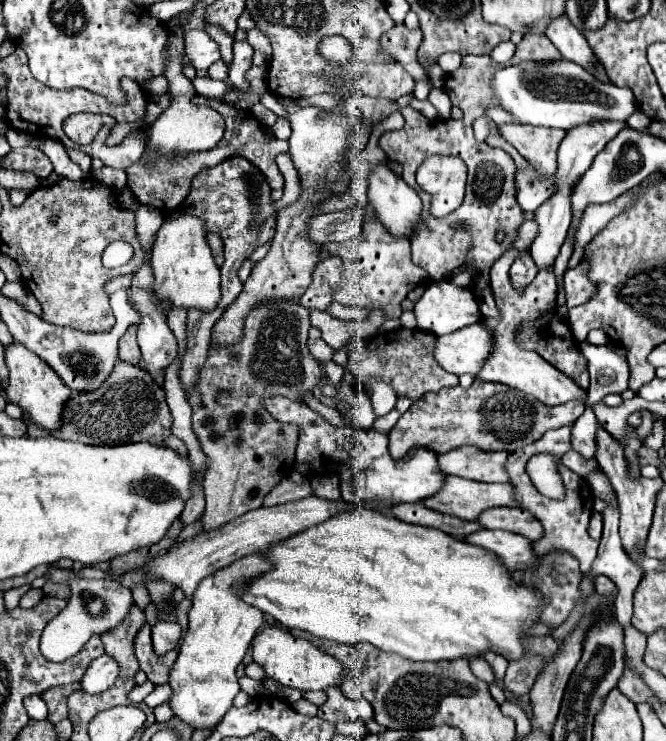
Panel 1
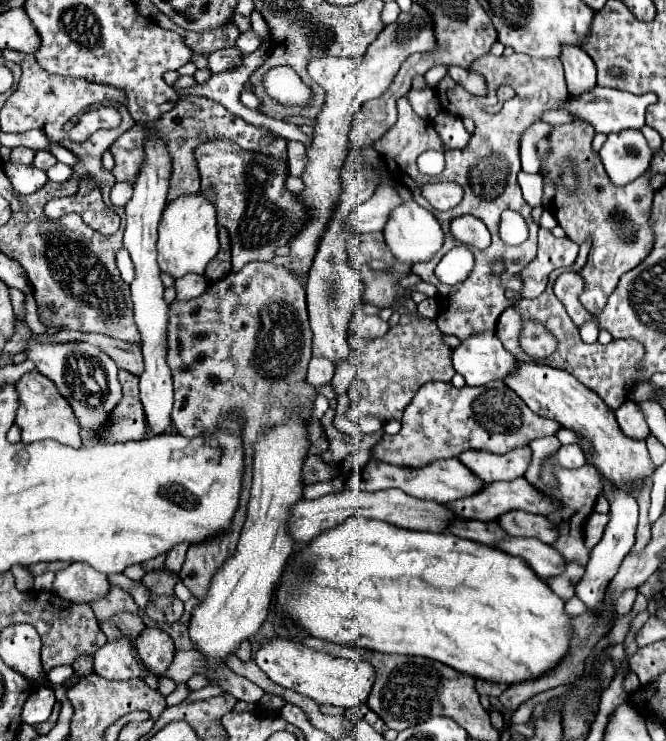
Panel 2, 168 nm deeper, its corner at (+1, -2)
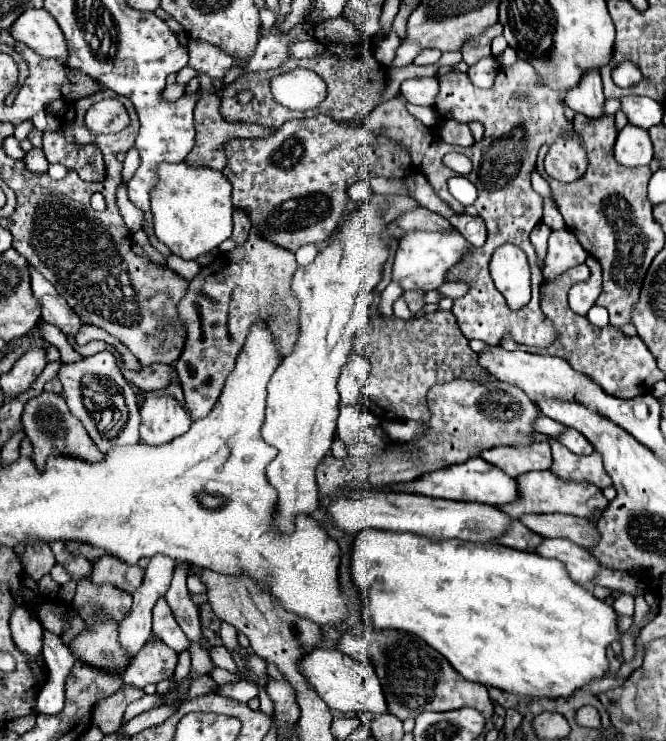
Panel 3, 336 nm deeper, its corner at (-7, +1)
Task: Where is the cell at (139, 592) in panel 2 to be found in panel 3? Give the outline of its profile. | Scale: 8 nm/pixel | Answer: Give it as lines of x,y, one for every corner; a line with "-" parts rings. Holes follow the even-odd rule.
164,596
156,602
152,614
154,614
154,636
160,638
166,646
170,646
176,652
186,650
190,642
184,636
184,632
180,630
180,626
178,626
178,622
176,622

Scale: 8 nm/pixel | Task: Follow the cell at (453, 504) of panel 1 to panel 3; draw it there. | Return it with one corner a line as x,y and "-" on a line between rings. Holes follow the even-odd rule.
550,470
542,472
526,472
524,476
516,478
518,484
518,498
510,504
498,506
504,514
510,518
518,518
522,514
548,514
548,512
560,512
560,514
574,514
574,516
592,516
594,510
606,510
608,500
602,496
602,490
594,488
586,482
564,482
558,480

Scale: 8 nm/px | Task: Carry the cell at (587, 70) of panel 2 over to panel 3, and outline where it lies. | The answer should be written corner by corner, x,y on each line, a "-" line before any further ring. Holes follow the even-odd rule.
586,70
578,82
578,86
570,88
566,92
564,102
580,114
586,114
588,118
602,116
604,106
604,92
602,92
602,80
598,70

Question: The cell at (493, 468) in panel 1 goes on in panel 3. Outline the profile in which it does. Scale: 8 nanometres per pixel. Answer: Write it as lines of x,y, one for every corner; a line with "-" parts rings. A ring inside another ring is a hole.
534,442
530,446
518,446
518,448
496,446
496,448
484,450
480,458
498,466
510,478
516,478
532,470
548,470
552,464
548,442

